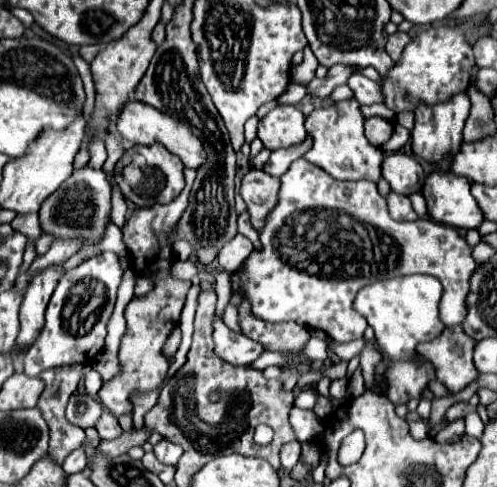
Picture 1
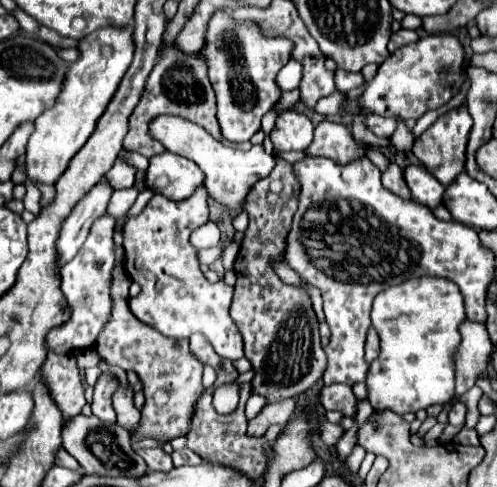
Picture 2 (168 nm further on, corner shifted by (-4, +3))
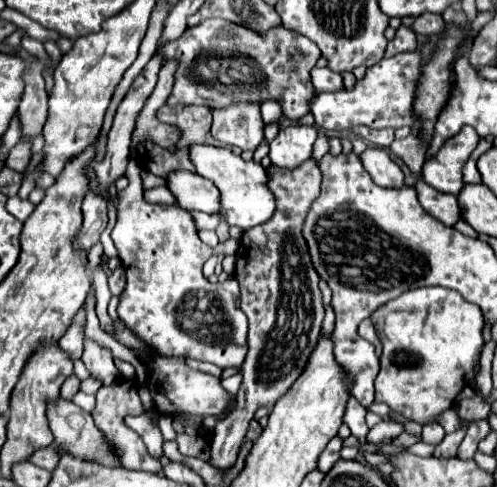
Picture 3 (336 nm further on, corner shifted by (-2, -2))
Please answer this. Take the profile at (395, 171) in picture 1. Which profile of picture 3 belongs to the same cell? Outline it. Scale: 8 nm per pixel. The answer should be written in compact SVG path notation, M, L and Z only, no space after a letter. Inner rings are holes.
M424 180L416 182L416 192L418 192L418 202L420 206L434 218L438 218L446 226L454 226L454 222L460 218L460 208L456 202L454 194L444 194L428 186Z

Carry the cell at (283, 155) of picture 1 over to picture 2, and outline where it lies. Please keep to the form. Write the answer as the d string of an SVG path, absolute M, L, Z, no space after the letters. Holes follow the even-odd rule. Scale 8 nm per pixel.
M170 115L156 117L150 123L150 133L152 137L158 137L158 141L170 153L176 153L194 161L206 173L204 185L208 189L208 195L232 211L244 209L246 197L250 189L254 187L254 183L268 177L268 173L272 171L272 165L276 163L274 155L266 155L262 145L254 145L250 151L238 151L238 149L226 147L220 141L216 141L208 131L204 131L200 125L186 121L182 117L170 117Z

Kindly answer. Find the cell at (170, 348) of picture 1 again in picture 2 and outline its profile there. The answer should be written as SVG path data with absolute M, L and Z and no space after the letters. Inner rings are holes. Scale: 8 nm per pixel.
M122 265L112 269L112 311L110 319L102 327L96 339L96 351L108 363L122 367L124 371L134 371L142 385L146 403L142 407L144 417L144 433L132 433L132 441L140 441L146 437L158 441L170 441L174 437L186 435L190 431L190 421L194 415L196 401L202 397L202 371L204 365L190 353L186 339L168 339L160 335L156 329L138 321L128 309L128 287L130 277Z

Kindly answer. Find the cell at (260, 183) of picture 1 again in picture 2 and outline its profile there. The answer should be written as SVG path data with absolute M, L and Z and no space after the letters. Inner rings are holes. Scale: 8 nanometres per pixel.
M278 159L272 173L256 183L248 195L246 211L250 217L248 229L234 263L236 285L230 315L244 337L244 353L252 363L254 377L250 381L252 393L266 397L270 403L298 397L314 387L324 373L326 357L320 345L318 317L312 309L308 283L300 287L284 283L272 269L274 261L284 263L286 237L292 227L292 217L298 209L300 183L294 175L292 163Z

